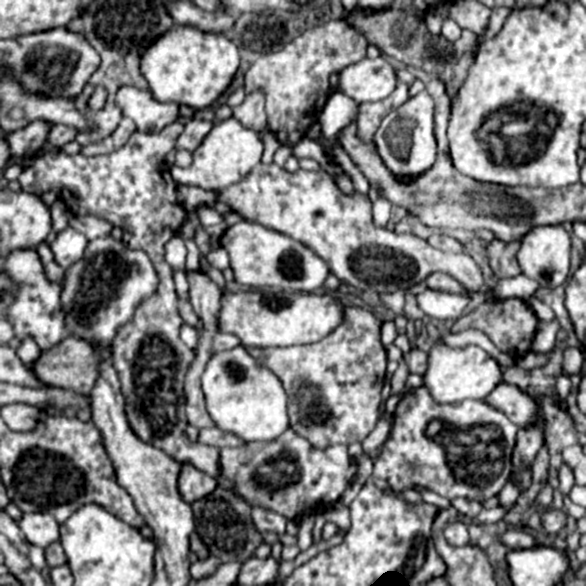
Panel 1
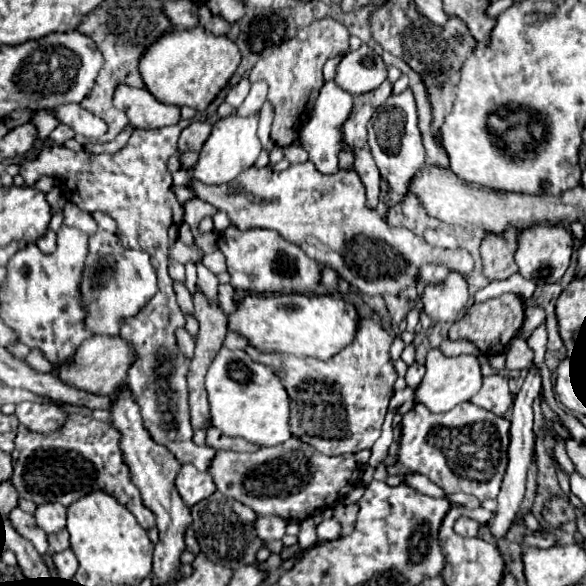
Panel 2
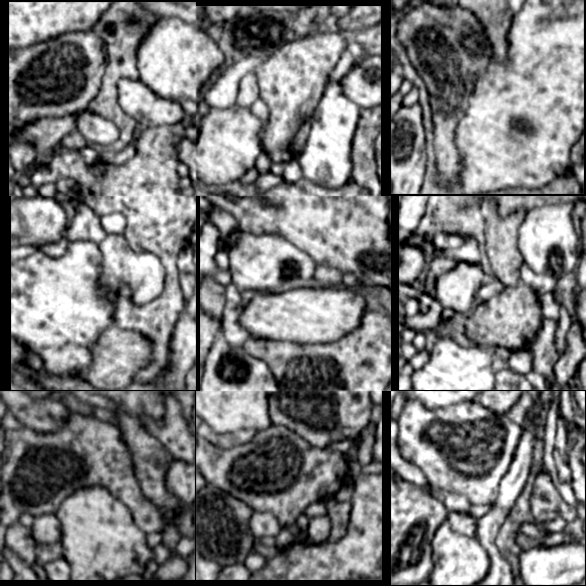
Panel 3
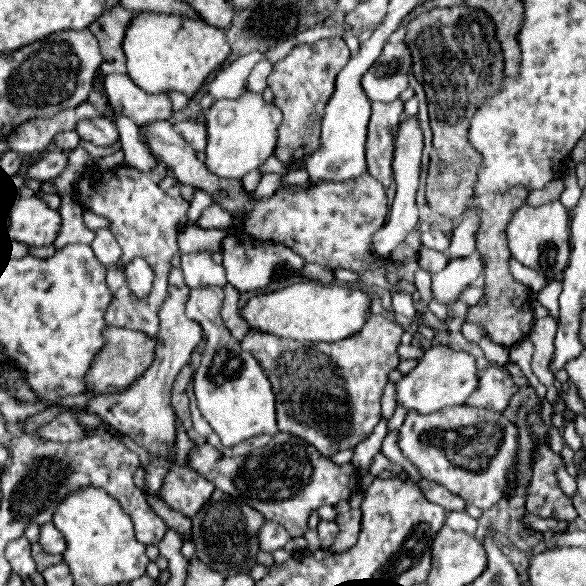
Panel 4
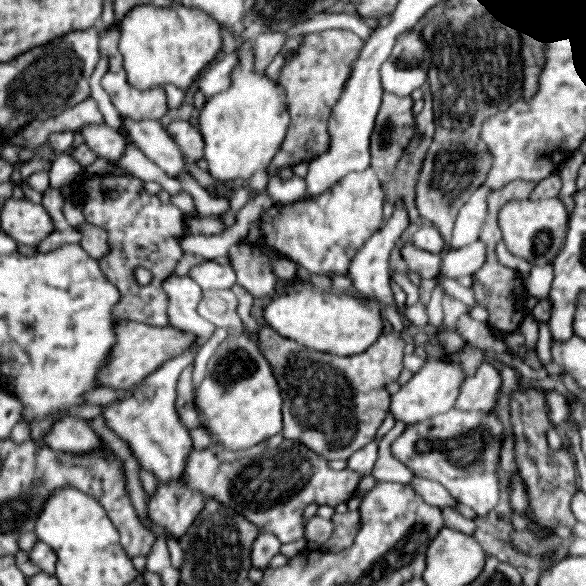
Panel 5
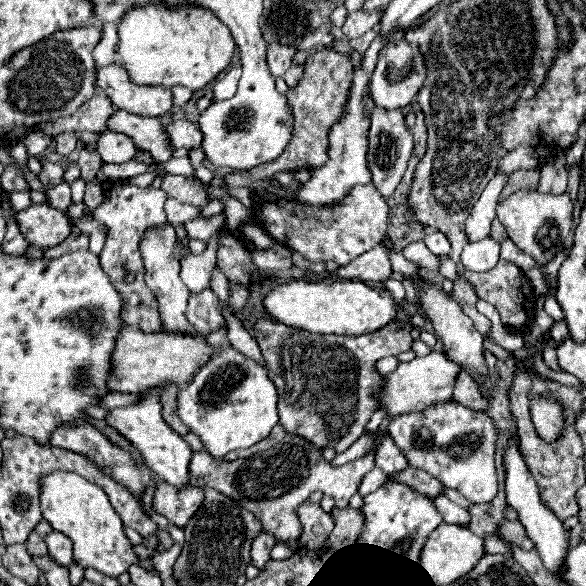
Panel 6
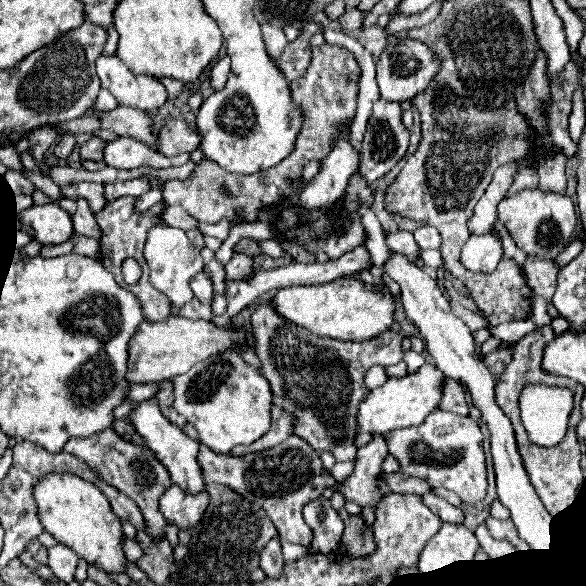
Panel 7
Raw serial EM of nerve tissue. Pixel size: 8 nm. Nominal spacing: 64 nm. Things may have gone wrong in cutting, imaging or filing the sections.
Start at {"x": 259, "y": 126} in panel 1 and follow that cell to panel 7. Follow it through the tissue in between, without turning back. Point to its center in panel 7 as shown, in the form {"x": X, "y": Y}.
{"x": 276, "y": 41}

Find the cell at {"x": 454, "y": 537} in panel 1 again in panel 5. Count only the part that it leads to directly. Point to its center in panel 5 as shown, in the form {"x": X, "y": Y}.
{"x": 453, "y": 520}

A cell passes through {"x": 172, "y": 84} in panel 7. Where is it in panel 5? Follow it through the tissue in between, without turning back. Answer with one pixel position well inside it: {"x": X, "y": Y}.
{"x": 175, "y": 97}

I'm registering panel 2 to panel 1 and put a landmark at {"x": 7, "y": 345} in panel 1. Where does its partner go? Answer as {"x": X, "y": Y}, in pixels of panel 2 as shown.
{"x": 20, "y": 351}

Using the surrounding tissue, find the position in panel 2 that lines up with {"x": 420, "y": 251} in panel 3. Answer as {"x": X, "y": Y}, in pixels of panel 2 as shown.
{"x": 408, "y": 246}

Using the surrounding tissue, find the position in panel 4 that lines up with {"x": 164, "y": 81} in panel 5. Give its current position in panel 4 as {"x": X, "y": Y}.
{"x": 167, "y": 82}

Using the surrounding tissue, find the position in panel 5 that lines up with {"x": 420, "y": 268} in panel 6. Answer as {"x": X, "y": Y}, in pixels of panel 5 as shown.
{"x": 409, "y": 270}

